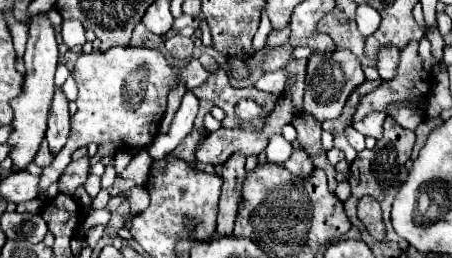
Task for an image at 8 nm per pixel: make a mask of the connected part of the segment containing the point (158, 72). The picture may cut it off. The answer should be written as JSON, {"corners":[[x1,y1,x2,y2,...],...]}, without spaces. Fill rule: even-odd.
{"corners":[[112,47,106,53,80,55,72,69,72,77,78,87,78,111,70,117,68,143,40,177,40,193,60,179,66,165,72,161,72,153,88,143,116,143,116,147,124,151,146,149,158,135,158,123,166,111,168,93,180,81,184,81,186,87,200,87,206,81,208,71,198,59,192,59,186,67,174,69,158,49]]}

